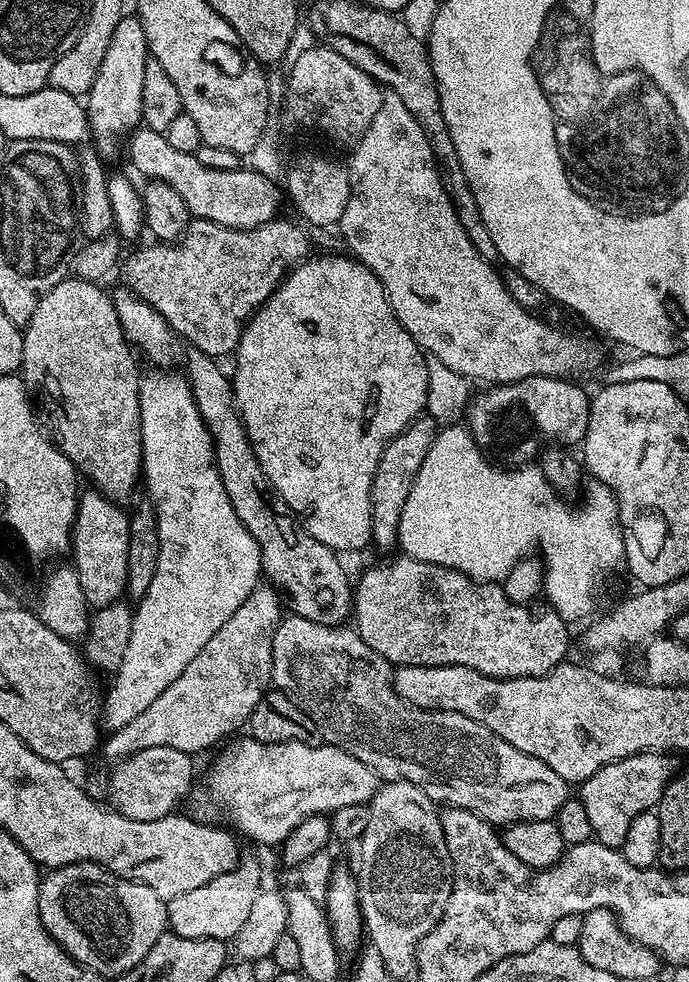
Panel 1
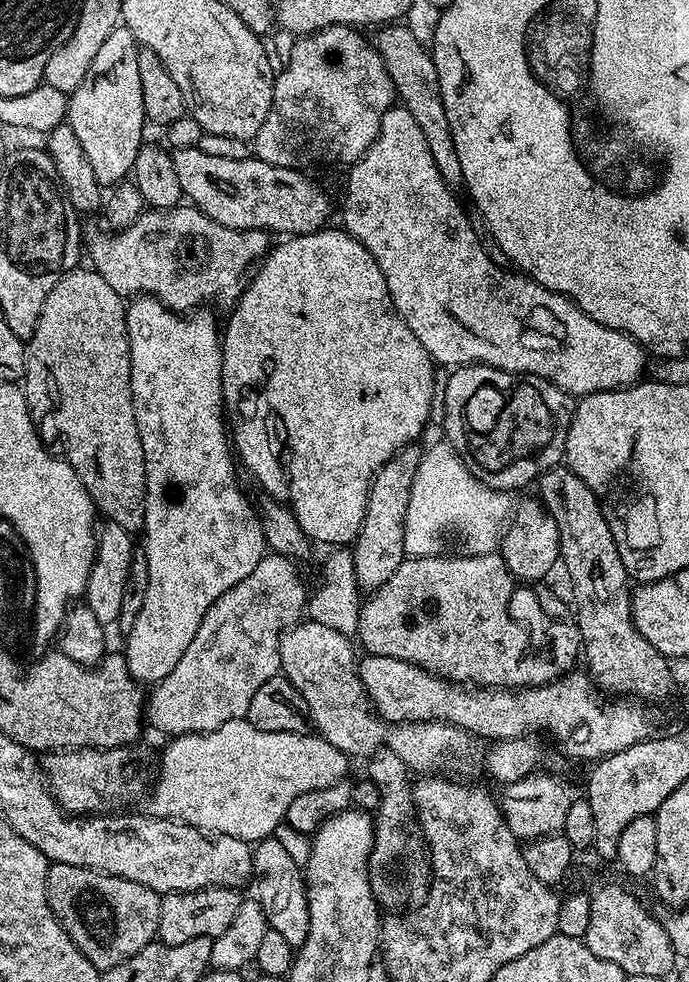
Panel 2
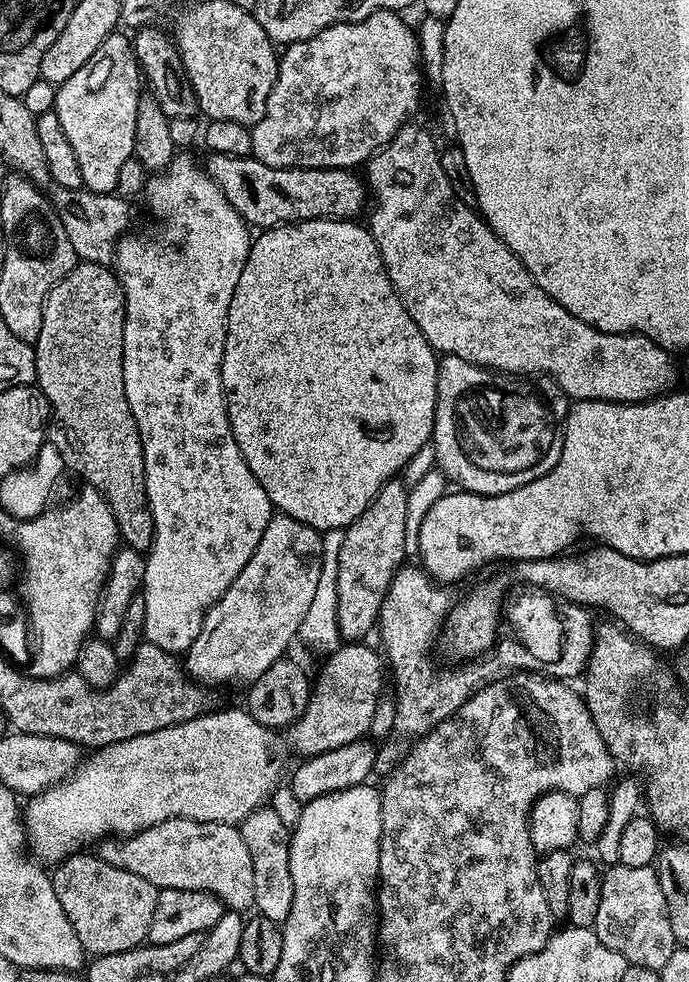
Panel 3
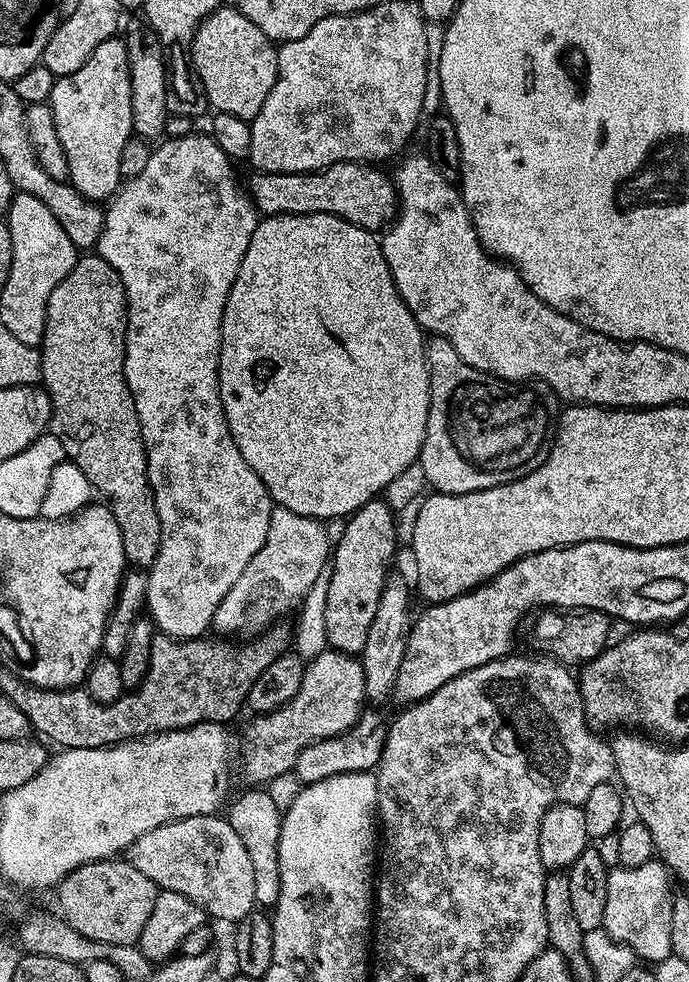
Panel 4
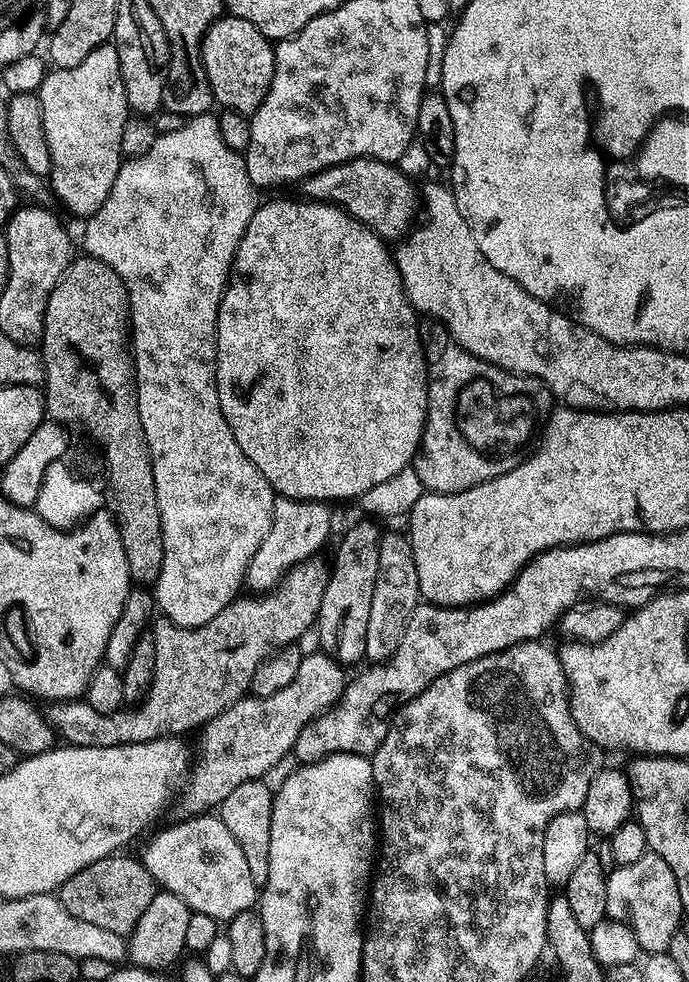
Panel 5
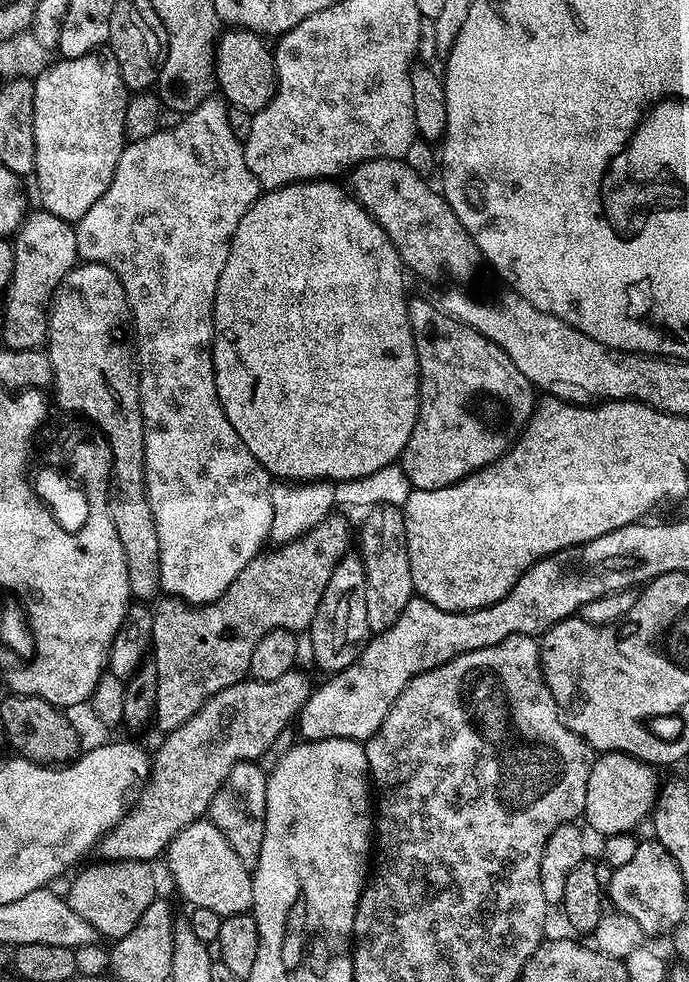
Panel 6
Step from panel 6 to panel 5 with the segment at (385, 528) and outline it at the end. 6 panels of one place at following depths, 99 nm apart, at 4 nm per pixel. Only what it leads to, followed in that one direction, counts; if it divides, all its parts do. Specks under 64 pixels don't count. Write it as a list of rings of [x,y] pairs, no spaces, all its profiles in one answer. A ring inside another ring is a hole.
[[[403,531],[387,532],[378,545],[378,578],[370,598],[370,623],[366,626],[365,657],[372,662],[383,662],[394,654],[398,642],[410,622],[410,614],[422,603],[418,586],[418,566],[414,566],[414,550]]]

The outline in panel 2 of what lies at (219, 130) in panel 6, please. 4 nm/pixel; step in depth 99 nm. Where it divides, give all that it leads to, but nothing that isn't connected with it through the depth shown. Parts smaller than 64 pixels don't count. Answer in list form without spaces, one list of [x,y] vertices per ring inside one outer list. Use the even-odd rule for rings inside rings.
[[[143,294],[137,295],[126,311],[130,346],[129,388],[138,438],[142,438],[148,483],[142,551],[146,554],[149,578],[146,602],[142,602],[134,630],[126,633],[128,645],[122,648],[122,654],[128,660],[133,677],[159,682],[178,666],[178,658],[182,658],[186,646],[194,642],[194,634],[198,634],[198,626],[202,626],[202,618],[212,603],[238,586],[238,582],[258,566],[266,554],[266,545],[257,509],[236,481],[238,464],[226,427],[222,390],[222,332],[218,324],[216,328],[215,318],[202,312],[204,310],[191,314],[173,312],[156,297]]]

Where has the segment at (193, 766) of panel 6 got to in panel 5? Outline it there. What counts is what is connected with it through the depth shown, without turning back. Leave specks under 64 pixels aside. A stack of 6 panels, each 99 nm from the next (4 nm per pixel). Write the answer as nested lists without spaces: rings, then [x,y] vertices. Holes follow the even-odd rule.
[[[323,651],[310,653],[298,666],[298,674],[294,674],[290,686],[269,696],[246,694],[204,725],[199,733],[197,768],[193,770],[180,800],[183,815],[203,816],[219,809],[220,803],[237,786],[242,786],[242,782],[261,779],[284,755],[291,753],[304,727],[340,699],[346,683],[344,672],[345,669],[332,657],[325,656]]]

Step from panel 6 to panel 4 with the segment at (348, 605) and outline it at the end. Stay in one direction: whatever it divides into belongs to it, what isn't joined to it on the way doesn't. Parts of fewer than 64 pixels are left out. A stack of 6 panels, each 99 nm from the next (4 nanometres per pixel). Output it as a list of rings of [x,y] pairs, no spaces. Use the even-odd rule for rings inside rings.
[[[384,498],[366,502],[347,517],[346,530],[338,546],[330,552],[333,573],[327,591],[325,614],[329,649],[349,654],[363,653],[366,634],[370,634],[370,622],[374,622],[374,613],[378,610],[378,598],[382,598],[382,586],[398,551],[396,518],[397,513]]]

